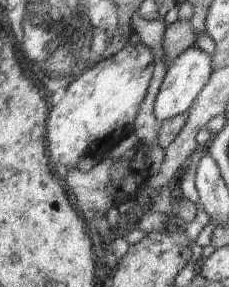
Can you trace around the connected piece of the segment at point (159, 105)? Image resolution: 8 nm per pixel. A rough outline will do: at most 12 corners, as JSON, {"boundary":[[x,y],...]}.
{"boundary":[[188,48],[155,98],[161,122],[186,113],[208,84],[211,57]]}

